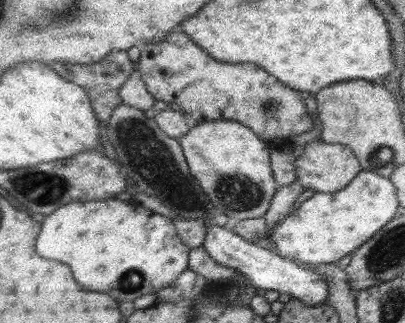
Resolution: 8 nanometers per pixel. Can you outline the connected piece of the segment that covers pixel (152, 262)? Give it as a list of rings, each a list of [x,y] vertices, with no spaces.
[[[114,197],[95,202],[73,202],[57,208],[43,220],[43,230],[37,238],[37,254],[47,260],[59,260],[73,270],[73,276],[89,292],[105,292],[115,300],[127,302],[143,294],[156,294],[167,288],[188,268],[188,255],[191,248],[177,235],[172,220],[143,208],[134,201],[122,202]]]

